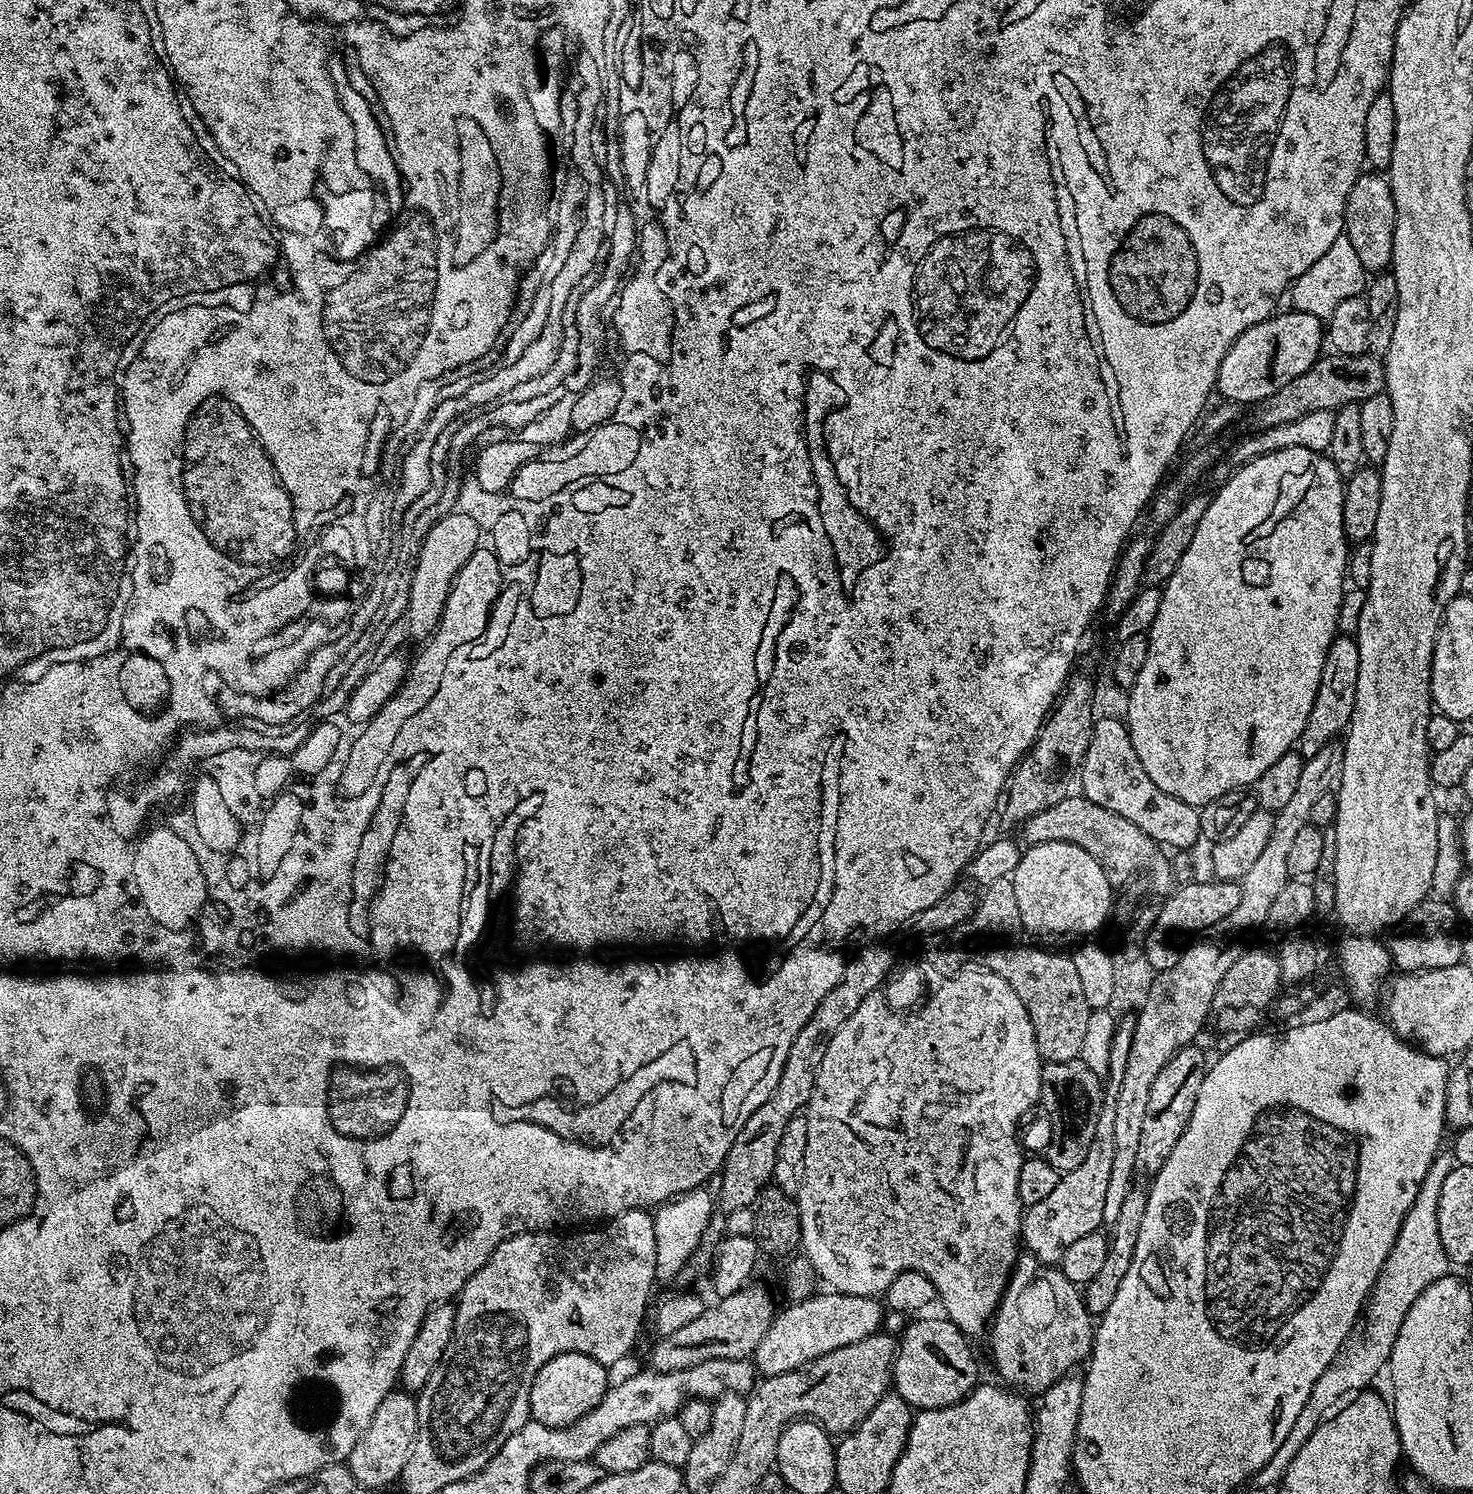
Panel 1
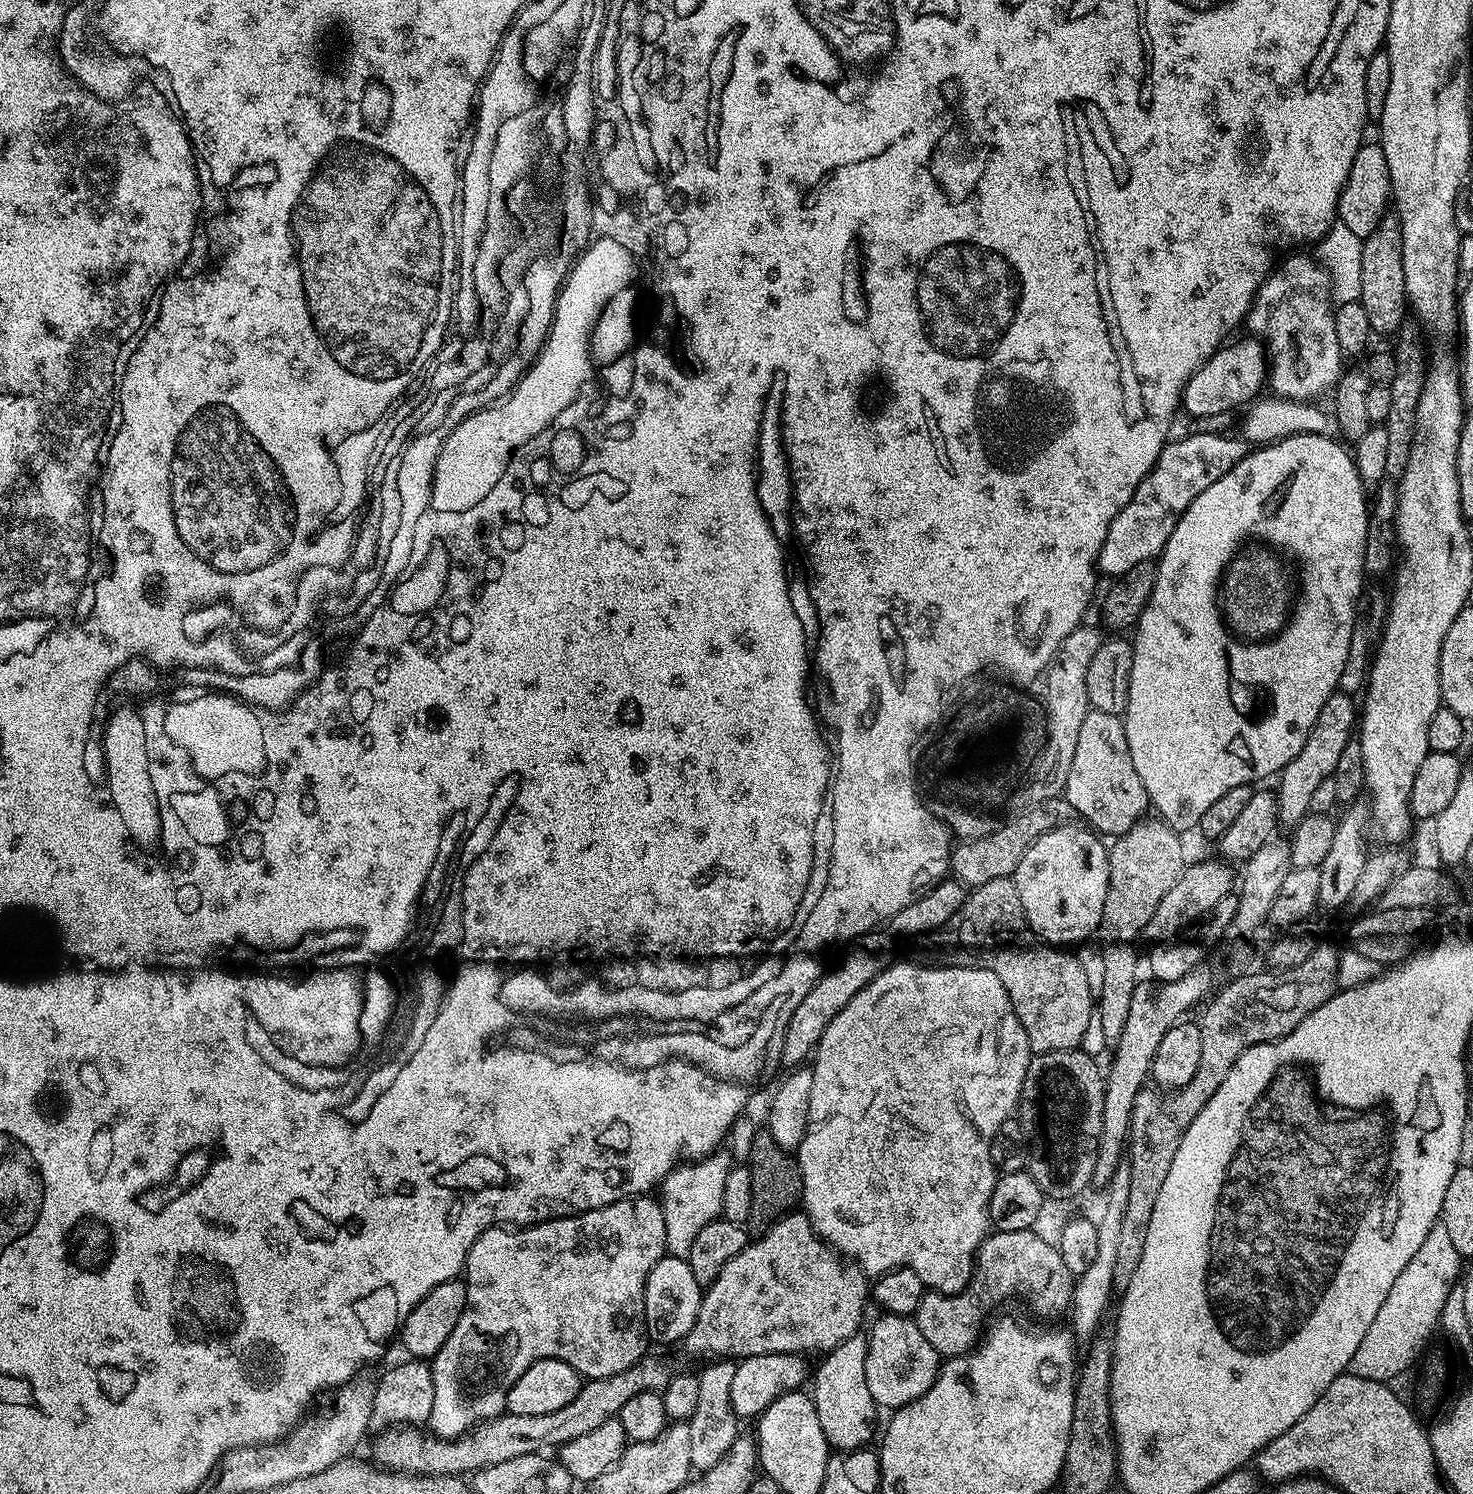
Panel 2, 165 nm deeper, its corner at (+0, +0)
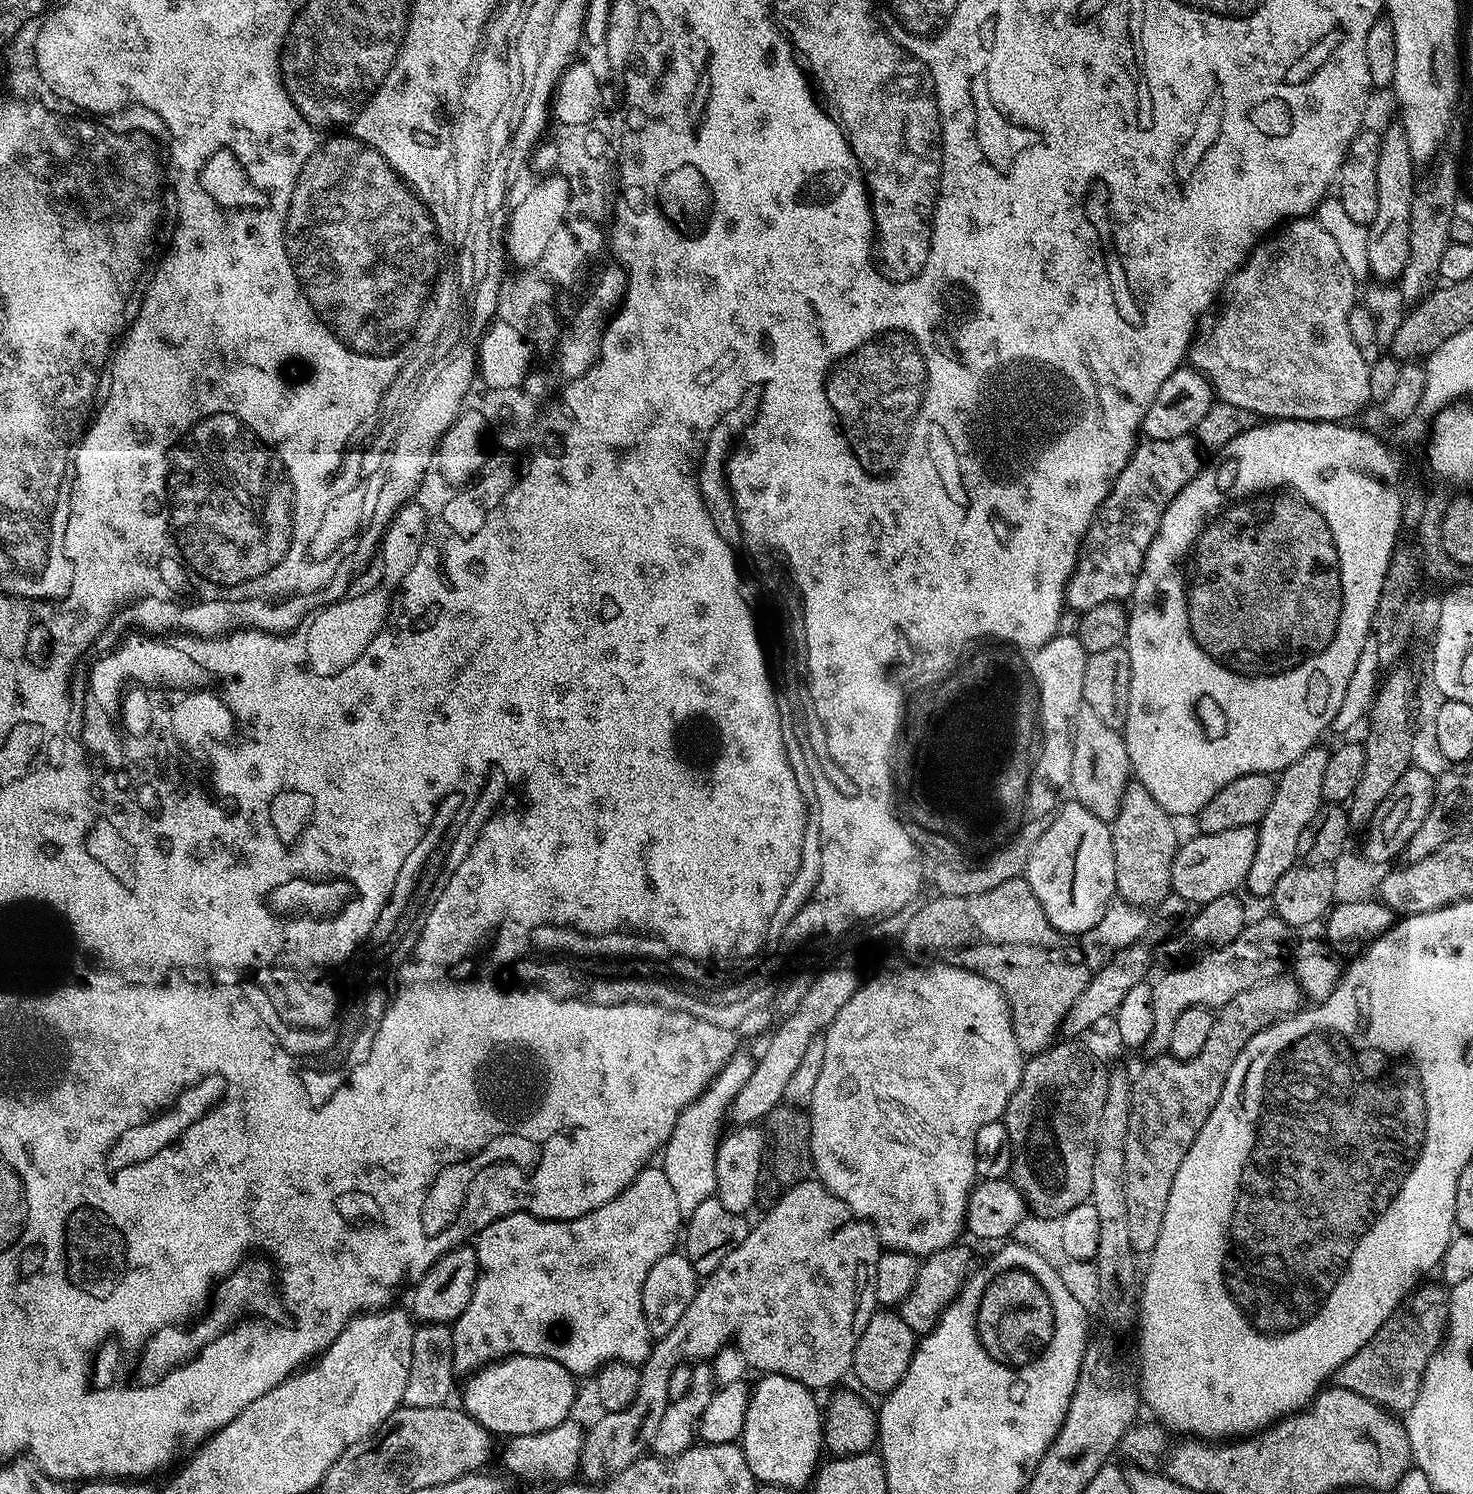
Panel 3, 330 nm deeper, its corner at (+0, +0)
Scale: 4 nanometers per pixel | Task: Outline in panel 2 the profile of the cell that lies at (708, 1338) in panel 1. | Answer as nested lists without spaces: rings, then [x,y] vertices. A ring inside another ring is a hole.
[[[646,1354],[634,1366],[614,1374],[610,1378],[598,1378],[581,1383],[580,1392],[562,1410],[554,1414],[538,1416],[501,1415],[495,1420],[485,1420],[463,1436],[455,1440],[445,1440],[420,1426],[396,1426],[385,1431],[384,1436],[372,1448],[371,1459],[381,1469],[389,1472],[402,1472],[410,1476],[459,1476],[475,1474],[481,1468],[489,1468],[498,1462],[510,1462],[510,1458],[522,1458],[522,1454],[543,1453],[545,1450],[559,1449],[561,1444],[582,1434],[590,1434],[602,1422],[615,1417],[634,1398],[643,1392],[663,1393],[668,1385],[670,1371],[653,1354]]]

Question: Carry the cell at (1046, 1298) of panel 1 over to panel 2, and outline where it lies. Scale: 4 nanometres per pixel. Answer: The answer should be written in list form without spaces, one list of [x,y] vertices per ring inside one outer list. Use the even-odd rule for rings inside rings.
[[[1032,1228],[993,1231],[985,1236],[980,1249],[976,1251],[972,1280],[963,1292],[925,1291],[922,1302],[918,1302],[914,1319],[918,1330],[922,1330],[922,1338],[926,1338],[926,1342],[930,1342],[941,1357],[963,1356],[981,1339],[986,1324],[984,1311],[999,1296],[1020,1291],[1028,1296],[1034,1307],[1044,1312],[1060,1312],[1071,1305],[1073,1287],[1072,1272],[1066,1270],[1066,1262],[1062,1262],[1062,1254],[1053,1241],[1051,1244]]]

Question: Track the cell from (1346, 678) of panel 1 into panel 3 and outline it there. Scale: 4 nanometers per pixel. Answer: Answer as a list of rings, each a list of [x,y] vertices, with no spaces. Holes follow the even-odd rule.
[[[1323,746],[1306,750],[1302,758],[1298,758],[1290,767],[1279,773],[1270,810],[1266,810],[1256,828],[1258,848],[1254,850],[1254,862],[1250,862],[1250,871],[1244,883],[1254,895],[1271,897],[1282,874],[1286,874],[1286,870],[1290,870],[1297,863],[1298,838],[1302,830],[1306,830],[1310,818],[1318,814],[1324,800],[1322,778],[1326,771],[1328,753],[1329,749]]]

